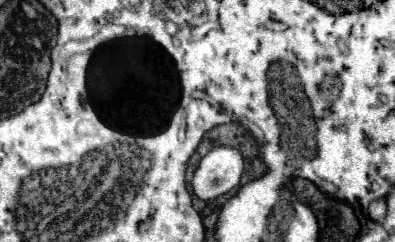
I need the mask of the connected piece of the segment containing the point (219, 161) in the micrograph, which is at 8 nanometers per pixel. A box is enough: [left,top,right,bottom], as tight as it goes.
[192,146,244,200]

